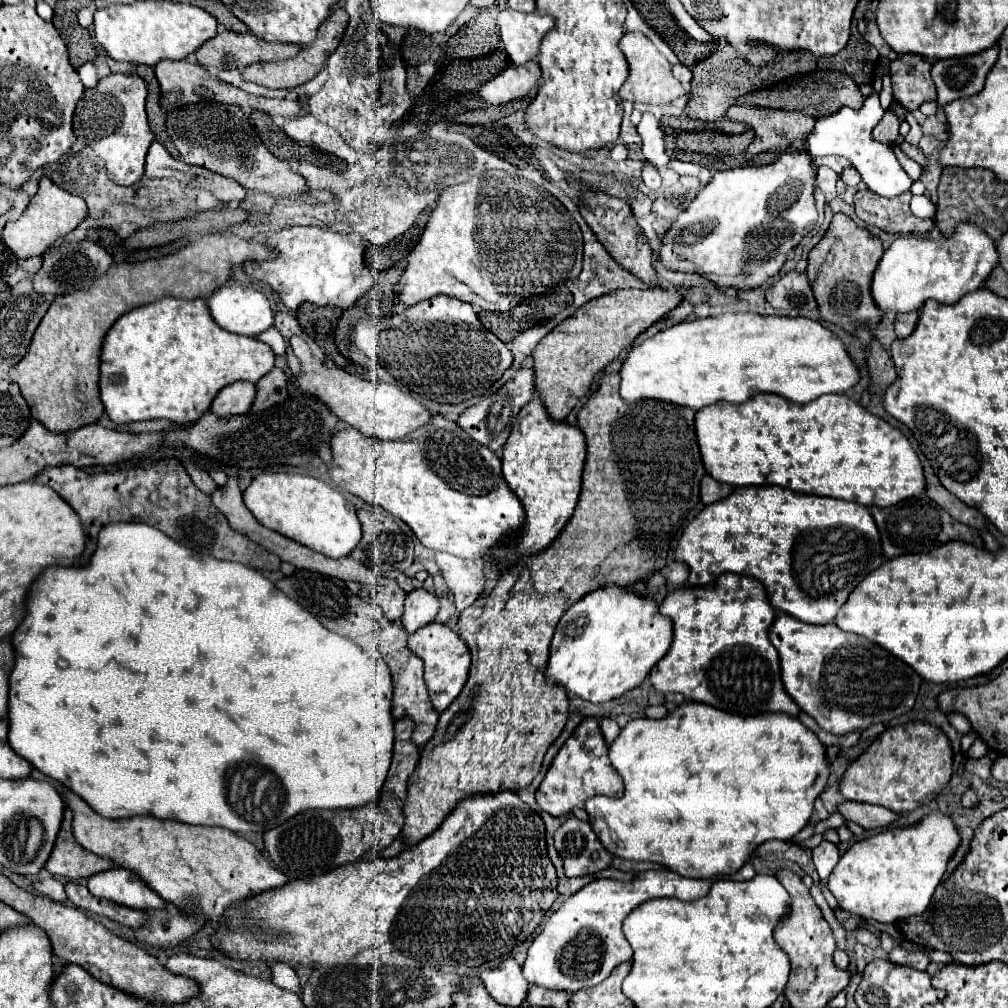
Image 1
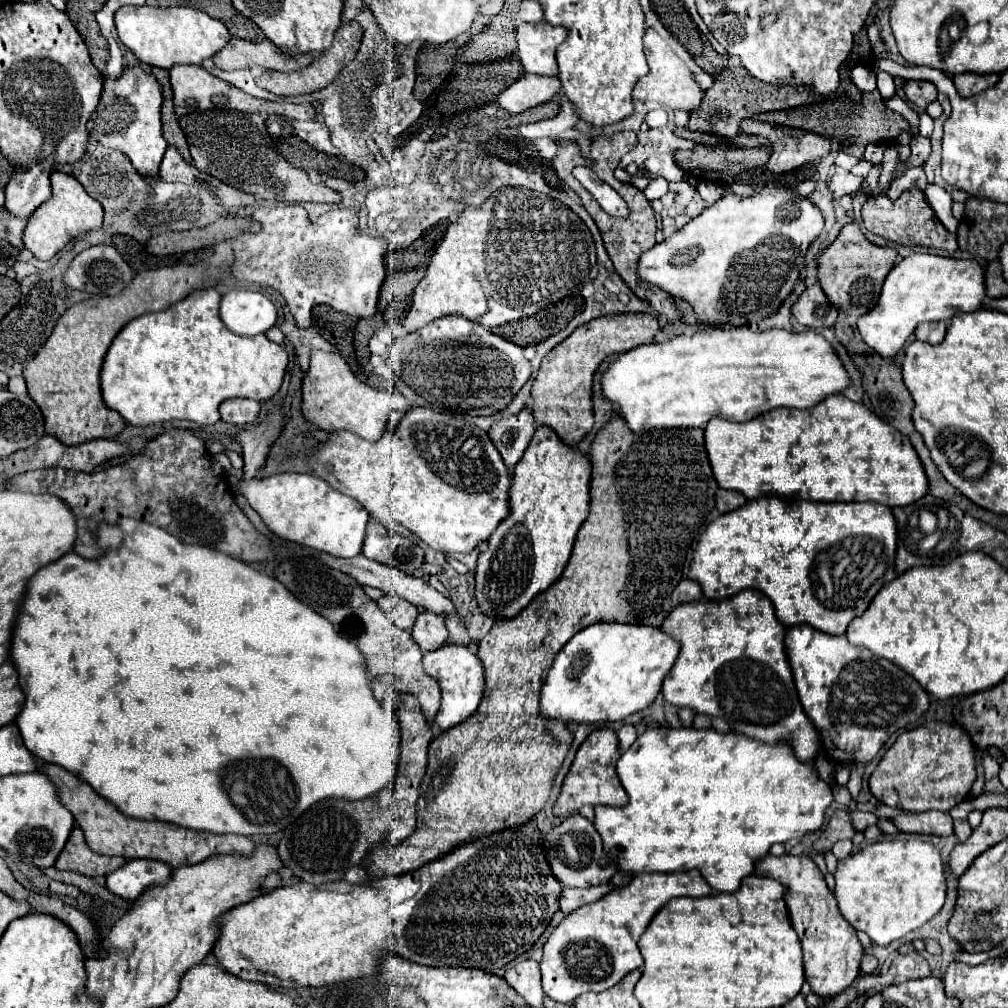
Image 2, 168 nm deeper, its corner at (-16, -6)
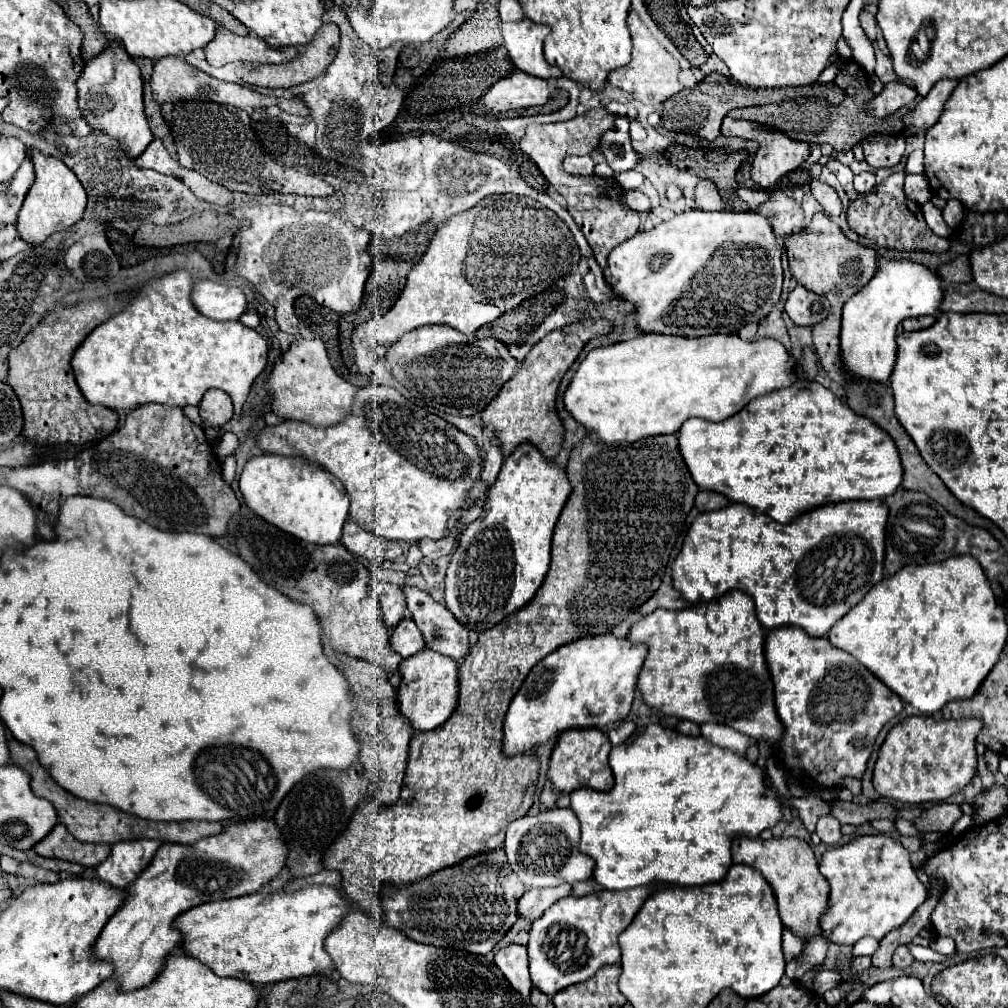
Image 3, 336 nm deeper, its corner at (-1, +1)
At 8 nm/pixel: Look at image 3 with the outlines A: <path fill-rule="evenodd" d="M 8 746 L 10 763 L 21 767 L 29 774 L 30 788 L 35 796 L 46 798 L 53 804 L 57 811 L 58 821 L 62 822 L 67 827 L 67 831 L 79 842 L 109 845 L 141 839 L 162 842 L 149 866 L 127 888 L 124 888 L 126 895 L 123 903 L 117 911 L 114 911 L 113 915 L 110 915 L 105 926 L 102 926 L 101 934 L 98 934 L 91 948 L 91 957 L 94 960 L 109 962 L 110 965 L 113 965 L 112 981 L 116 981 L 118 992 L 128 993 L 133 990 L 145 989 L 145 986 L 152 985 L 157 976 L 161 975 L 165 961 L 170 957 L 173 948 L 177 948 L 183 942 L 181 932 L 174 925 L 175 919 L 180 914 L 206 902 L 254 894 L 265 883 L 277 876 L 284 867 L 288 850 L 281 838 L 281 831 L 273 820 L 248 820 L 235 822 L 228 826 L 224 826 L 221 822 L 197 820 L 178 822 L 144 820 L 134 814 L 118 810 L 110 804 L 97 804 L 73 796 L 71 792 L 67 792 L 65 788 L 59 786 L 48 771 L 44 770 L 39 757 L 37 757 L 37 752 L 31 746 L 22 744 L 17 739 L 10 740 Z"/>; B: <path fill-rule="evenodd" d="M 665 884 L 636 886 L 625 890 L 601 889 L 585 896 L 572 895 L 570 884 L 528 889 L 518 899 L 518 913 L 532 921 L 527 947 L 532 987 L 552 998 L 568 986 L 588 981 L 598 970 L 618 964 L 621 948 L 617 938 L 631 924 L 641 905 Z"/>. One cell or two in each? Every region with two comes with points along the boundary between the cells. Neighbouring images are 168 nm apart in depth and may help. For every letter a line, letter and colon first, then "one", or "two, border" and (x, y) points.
A: two, border (225, 826), (219, 833), (202, 837), (191, 843), (162, 843)
B: two, border (571, 895), (560, 897), (539, 917), (532, 921)

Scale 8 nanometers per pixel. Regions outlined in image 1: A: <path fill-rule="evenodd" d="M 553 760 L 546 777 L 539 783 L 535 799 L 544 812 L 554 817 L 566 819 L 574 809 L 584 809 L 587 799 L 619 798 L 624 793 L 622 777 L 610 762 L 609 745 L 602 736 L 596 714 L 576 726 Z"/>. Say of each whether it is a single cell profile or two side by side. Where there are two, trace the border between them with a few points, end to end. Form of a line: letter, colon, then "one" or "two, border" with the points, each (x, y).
A: one

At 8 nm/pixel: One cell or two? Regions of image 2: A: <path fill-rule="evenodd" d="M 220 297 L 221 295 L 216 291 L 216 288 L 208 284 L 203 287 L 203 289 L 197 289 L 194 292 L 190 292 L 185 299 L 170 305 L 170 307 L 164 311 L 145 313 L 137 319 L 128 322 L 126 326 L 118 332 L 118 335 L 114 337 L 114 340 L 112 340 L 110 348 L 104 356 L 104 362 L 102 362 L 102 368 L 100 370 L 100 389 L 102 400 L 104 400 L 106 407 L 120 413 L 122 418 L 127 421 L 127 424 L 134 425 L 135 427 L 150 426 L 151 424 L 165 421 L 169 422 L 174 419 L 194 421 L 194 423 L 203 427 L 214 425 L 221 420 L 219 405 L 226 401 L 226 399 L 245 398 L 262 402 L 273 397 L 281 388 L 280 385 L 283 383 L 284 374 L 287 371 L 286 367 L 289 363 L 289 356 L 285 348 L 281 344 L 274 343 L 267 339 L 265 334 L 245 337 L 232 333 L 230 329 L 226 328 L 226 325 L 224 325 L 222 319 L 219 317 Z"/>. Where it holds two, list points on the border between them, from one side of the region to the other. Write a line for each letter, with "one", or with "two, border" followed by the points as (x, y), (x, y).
A: one

